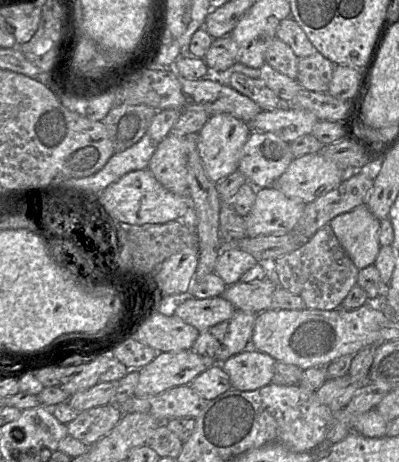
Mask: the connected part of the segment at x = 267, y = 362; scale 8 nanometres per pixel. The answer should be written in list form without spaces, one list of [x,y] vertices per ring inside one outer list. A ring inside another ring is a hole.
[[[252,347],[221,363],[232,388],[252,391],[271,383],[276,360]]]

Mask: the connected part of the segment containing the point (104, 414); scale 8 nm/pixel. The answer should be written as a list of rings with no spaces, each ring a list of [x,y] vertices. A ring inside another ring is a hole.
[[[114,404],[102,405],[78,412],[75,419],[67,423],[68,435],[91,446],[108,432],[110,432],[123,417],[122,409]]]

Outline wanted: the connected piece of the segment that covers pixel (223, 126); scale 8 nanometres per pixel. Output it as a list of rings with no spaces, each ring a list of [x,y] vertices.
[[[228,113],[210,115],[203,128],[197,133],[197,150],[208,177],[218,183],[238,169],[243,146],[248,140],[252,129],[248,122]]]

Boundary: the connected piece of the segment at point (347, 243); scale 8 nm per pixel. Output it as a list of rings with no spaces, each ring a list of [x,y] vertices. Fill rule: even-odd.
[[[365,204],[336,216],[329,224],[359,270],[375,263],[381,248],[379,243],[381,221]]]

